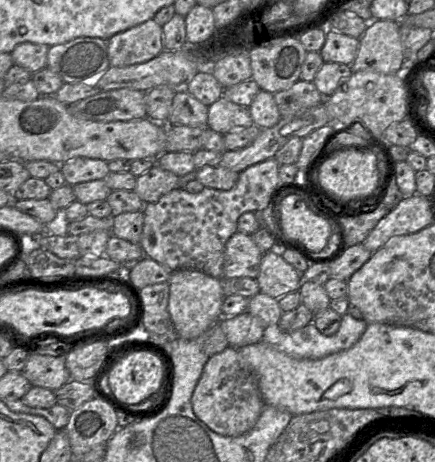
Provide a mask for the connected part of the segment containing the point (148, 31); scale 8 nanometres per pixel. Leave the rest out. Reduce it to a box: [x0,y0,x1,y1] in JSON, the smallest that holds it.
[107,19,165,67]

